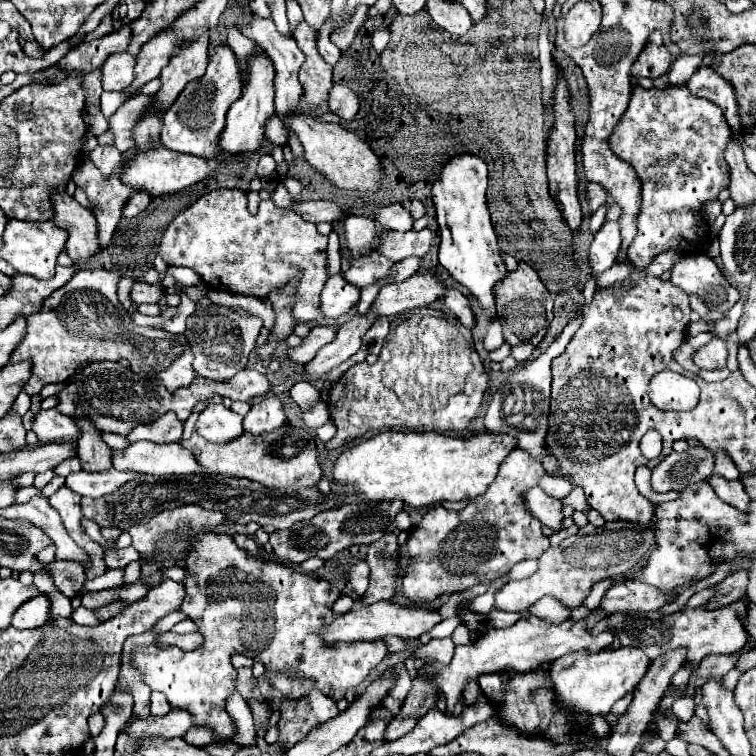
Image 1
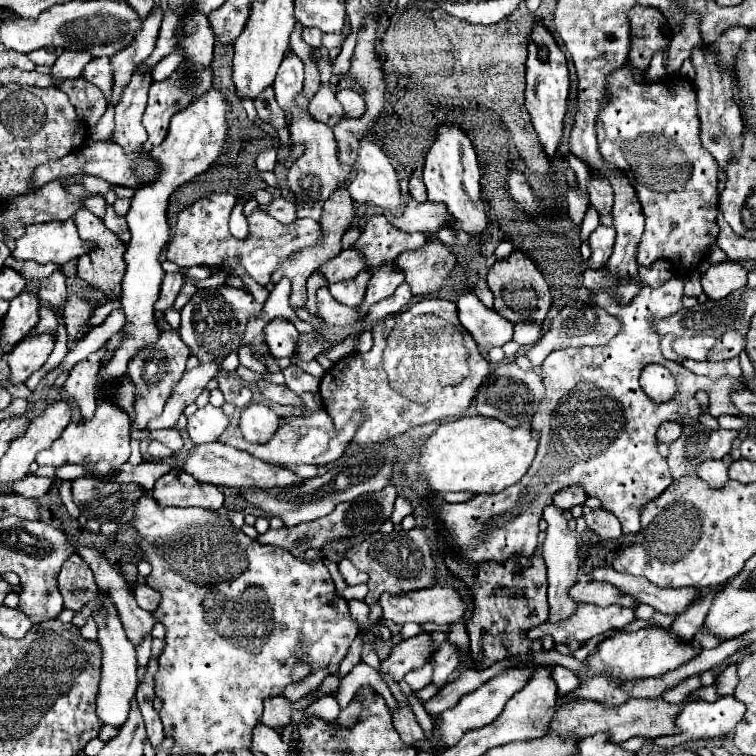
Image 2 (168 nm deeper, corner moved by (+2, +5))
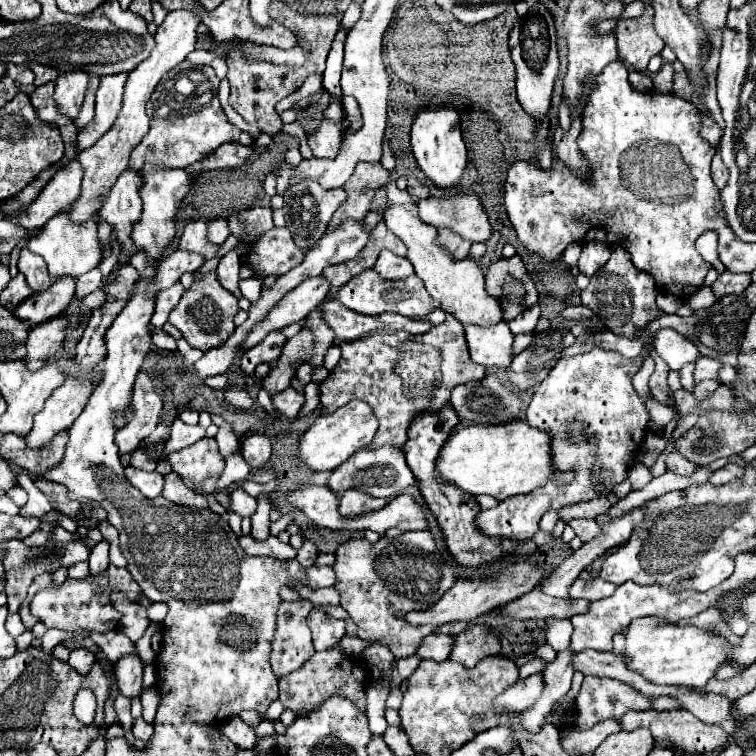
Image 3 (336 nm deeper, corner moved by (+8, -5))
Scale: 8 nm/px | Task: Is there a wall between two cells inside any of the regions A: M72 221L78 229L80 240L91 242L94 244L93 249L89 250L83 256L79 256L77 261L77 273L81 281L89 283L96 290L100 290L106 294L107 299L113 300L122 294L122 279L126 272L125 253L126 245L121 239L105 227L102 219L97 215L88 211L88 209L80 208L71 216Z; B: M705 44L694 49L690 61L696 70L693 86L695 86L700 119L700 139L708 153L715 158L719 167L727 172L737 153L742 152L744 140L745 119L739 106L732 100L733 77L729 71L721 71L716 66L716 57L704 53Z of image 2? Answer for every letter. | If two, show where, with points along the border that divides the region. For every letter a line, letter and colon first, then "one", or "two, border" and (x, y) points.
A: one
B: one

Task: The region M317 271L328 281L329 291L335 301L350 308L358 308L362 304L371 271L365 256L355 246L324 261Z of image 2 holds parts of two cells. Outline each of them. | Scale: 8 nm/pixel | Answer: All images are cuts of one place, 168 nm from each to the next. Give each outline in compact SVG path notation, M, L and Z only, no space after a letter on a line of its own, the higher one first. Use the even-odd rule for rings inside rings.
M355 248L342 250L337 257L332 257L329 261L324 261L323 265L318 267L328 284L338 283L346 279L353 279L363 270L368 270L365 256Z
M363 270L357 277L346 279L338 283L328 284L329 291L335 301L350 308L358 308L366 293L371 271Z

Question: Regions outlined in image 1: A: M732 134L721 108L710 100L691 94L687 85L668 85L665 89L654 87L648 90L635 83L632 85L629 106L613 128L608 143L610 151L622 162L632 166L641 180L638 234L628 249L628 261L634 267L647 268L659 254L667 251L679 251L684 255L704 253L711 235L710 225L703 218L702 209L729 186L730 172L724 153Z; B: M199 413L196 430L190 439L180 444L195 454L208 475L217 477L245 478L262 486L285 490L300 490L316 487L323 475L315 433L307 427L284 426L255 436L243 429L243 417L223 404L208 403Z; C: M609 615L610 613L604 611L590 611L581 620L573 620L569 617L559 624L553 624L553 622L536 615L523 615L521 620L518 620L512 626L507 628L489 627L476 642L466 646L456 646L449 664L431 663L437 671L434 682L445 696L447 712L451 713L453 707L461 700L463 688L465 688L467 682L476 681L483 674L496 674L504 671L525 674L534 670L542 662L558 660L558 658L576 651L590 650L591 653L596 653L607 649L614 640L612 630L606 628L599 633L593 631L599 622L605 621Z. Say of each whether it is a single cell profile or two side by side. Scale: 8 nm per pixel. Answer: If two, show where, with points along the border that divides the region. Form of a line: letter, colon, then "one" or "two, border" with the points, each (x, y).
A: one
B: two, border (195, 430), (198, 434), (212, 442), (227, 441), (238, 436), (243, 430)
C: one

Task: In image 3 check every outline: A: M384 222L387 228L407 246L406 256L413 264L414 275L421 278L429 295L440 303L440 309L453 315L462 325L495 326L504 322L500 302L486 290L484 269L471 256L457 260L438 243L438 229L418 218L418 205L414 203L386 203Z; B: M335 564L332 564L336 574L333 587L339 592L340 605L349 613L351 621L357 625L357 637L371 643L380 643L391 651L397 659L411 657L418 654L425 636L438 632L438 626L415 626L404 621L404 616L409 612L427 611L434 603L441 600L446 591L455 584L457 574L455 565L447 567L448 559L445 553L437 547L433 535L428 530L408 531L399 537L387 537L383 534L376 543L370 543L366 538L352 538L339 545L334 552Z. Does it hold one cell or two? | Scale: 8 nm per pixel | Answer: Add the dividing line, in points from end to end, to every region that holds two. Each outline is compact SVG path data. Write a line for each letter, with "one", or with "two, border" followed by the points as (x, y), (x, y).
A: one
B: one

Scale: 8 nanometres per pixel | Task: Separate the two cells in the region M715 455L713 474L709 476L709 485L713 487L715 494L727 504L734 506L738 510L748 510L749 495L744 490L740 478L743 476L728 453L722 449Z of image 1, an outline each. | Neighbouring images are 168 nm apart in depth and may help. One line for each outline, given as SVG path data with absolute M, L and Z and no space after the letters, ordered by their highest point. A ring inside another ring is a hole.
M724 449L718 450L714 455L715 463L713 474L723 476L724 478L727 478L727 480L740 480L743 474L738 471L739 469L736 468L735 463L732 461L733 459L730 458Z
M712 474L708 479L709 485L713 487L718 498L738 510L748 510L751 498L749 498L749 495L745 492L740 480L727 480L727 478L718 476L717 474Z

